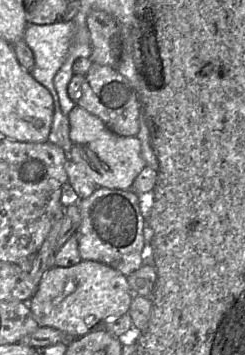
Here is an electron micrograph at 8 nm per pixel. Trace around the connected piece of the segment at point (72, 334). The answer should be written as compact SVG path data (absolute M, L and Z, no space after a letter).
M81 260L70 267L50 267L42 275L28 306L39 327L53 327L72 339L82 337L92 330L104 330L107 320L128 314L133 295L125 275L101 262Z

